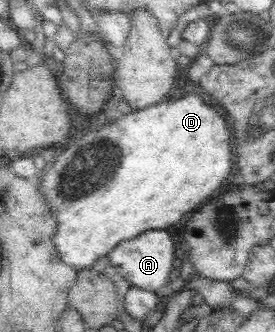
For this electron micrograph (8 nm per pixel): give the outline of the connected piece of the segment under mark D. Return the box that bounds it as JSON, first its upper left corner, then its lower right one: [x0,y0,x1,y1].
[40,94,232,269]

